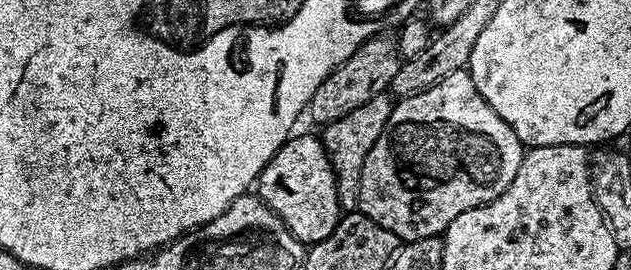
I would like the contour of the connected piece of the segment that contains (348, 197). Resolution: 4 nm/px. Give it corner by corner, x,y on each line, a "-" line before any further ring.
381,95
370,99
370,103
366,103
362,107
354,107
354,111
350,111
350,115
342,115
342,119
323,126
324,150
328,152
328,158
336,176
336,190
340,196
341,210
352,211
360,204
362,167
366,163
366,155
370,155
370,147
374,147
374,143
378,143
392,114
393,102
387,101
386,98
387,96

